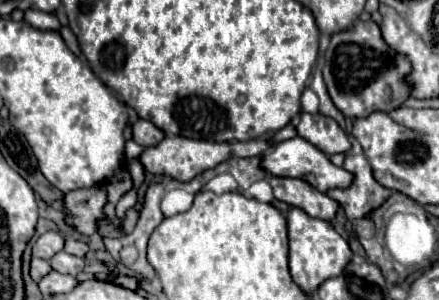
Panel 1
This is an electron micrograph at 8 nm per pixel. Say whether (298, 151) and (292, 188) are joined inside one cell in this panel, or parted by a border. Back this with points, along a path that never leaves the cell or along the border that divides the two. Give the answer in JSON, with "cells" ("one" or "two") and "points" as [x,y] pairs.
{"cells":"two","points":[[268,175],[301,178],[308,181],[313,187],[316,187],[321,193],[326,193]]}

